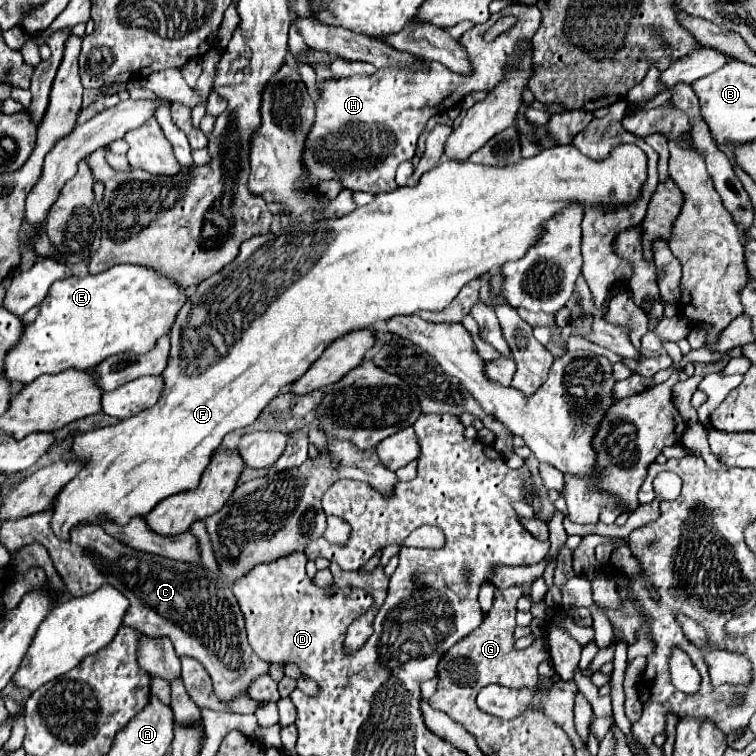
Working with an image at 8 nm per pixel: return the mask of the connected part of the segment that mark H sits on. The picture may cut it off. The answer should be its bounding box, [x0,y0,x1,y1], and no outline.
[303,3,541,193]

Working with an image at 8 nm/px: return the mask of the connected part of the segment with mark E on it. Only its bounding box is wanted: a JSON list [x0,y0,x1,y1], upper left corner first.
[5,265,187,385]

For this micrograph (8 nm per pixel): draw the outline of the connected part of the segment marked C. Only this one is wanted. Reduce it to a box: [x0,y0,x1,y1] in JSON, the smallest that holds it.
[1,509,269,703]

